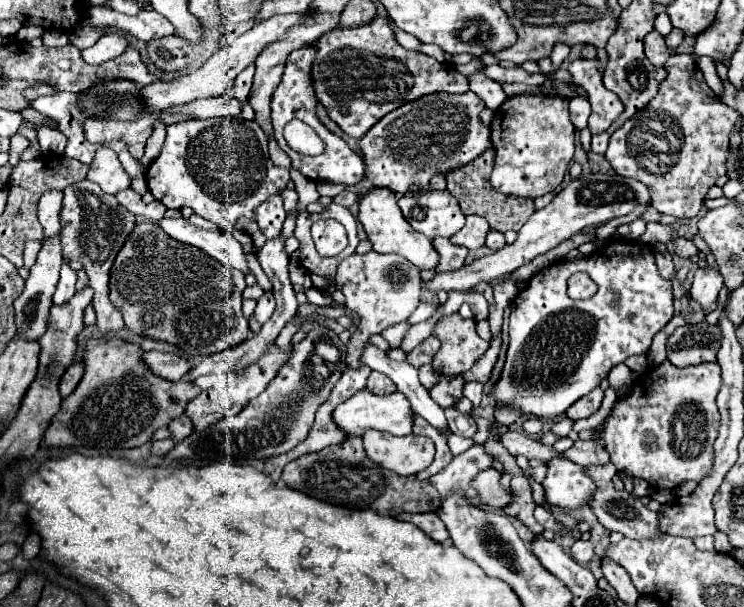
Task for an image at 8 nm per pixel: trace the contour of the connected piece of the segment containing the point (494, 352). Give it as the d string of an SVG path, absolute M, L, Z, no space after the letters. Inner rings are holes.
M496 335L492 341L490 341L490 347L488 351L482 355L482 359L470 369L464 373L464 379L466 381L480 381L480 383L486 383L492 375L492 369L498 361L498 353L500 353L500 347L502 347L502 335Z

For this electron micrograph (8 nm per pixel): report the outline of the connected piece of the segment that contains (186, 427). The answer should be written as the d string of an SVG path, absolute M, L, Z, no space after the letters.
M182 413L180 417L176 417L176 419L170 423L170 431L172 431L172 439L182 441L182 439L186 439L186 437L194 431L194 427L192 427L192 421Z

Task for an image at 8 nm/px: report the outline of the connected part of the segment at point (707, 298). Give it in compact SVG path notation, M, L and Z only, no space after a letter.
M700 267L692 279L692 299L702 307L710 307L716 299L720 289L724 287L724 277L714 267Z

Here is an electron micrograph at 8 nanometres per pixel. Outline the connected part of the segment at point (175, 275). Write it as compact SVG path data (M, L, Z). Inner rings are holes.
M152 221L132 229L110 271L110 301L124 315L126 327L174 343L190 359L220 353L248 339L250 327L242 315L244 287L240 271L224 267L196 247L168 239Z

